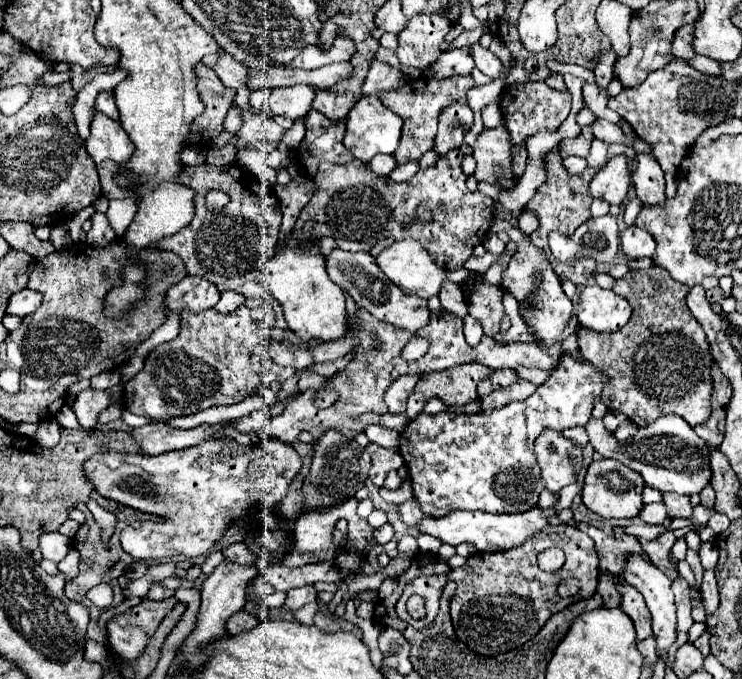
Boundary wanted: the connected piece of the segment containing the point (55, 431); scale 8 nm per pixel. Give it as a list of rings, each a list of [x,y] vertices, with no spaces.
[[[46,419],[44,423],[40,423],[40,429],[36,431],[34,439],[40,447],[54,447],[60,439],[60,425],[56,423],[56,419]]]

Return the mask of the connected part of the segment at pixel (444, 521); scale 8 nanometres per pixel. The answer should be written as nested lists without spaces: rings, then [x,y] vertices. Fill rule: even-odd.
[[[577,482],[564,487],[560,493],[560,501],[548,509],[540,509],[540,507],[532,507],[532,511],[524,511],[524,513],[508,513],[508,515],[492,515],[492,513],[484,513],[484,511],[452,511],[446,517],[440,519],[424,519],[418,523],[418,531],[420,533],[428,533],[432,537],[442,539],[448,545],[460,545],[460,543],[472,543],[476,545],[476,549],[480,553],[484,551],[508,551],[512,547],[520,547],[520,543],[524,543],[524,539],[540,533],[546,525],[548,525],[548,517],[558,515],[558,511],[570,507],[574,497],[581,493],[584,482]]]

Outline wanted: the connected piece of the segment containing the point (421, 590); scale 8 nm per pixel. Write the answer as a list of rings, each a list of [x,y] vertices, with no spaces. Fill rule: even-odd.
[[[430,575],[430,577],[416,577],[408,583],[399,598],[395,610],[400,619],[412,625],[415,629],[423,629],[434,621],[434,617],[440,611],[440,597],[442,589],[448,583],[448,575]],[[418,593],[424,597],[426,603],[426,617],[421,620],[412,619],[406,609],[406,602],[411,595]]]

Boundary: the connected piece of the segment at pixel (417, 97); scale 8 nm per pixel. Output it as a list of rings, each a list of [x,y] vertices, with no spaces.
[[[452,75],[452,79],[416,79],[408,81],[402,89],[392,91],[392,93],[382,93],[380,99],[384,105],[390,109],[396,107],[396,113],[404,119],[402,127],[402,139],[400,147],[394,153],[396,163],[408,163],[408,161],[418,161],[426,151],[434,147],[434,137],[438,129],[438,115],[446,105],[464,100],[467,104],[468,89],[474,87],[474,81],[470,75]]]

